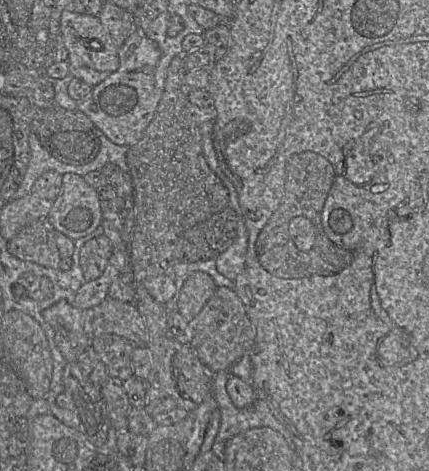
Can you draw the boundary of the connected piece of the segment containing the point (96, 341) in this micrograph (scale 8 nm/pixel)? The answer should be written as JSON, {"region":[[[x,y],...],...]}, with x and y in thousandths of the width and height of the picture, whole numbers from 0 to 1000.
{"region":[[[233,711],[214,720],[212,735],[242,771],[252,800],[291,809],[312,796],[308,749],[315,735],[273,711]]]}

